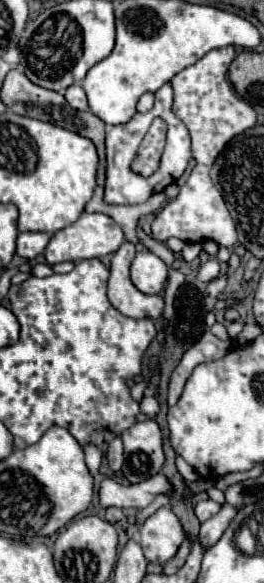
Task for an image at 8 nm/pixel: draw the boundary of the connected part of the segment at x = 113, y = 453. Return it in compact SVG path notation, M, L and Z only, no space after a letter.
M114 438L110 444L108 444L108 464L112 468L114 474L118 474L122 470L122 462L124 462L124 454L122 454L122 440L120 438Z

